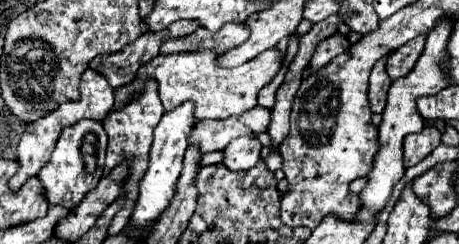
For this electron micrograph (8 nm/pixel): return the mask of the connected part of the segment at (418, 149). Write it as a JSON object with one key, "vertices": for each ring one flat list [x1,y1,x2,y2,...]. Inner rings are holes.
{"vertices":[[425,126,419,134,409,134,403,142,405,166,415,166,425,156,429,156,441,142,441,132,435,126]]}

